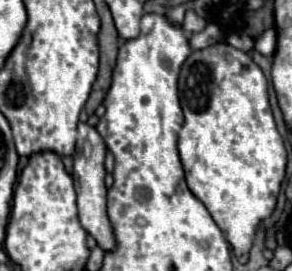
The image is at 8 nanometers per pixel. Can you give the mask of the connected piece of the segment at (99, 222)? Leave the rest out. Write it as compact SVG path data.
M80 123L76 153L74 153L74 187L76 187L76 195L78 195L78 217L80 217L80 223L86 229L86 233L96 239L96 243L102 251L114 251L116 249L114 229L112 229L108 213L106 213L104 155L106 155L106 143L100 137L100 133L94 127L90 127L88 123Z

